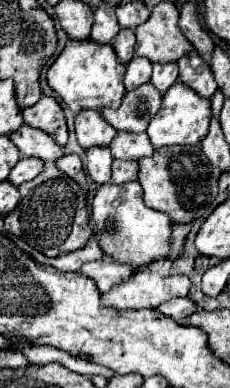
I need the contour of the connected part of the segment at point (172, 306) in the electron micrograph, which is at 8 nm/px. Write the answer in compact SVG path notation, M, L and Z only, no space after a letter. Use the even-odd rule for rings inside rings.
M182 297L182 299L166 301L164 305L158 305L158 311L160 311L162 315L166 315L166 317L172 317L174 321L182 321L184 317L192 315L194 311L198 311L198 307L196 307L190 299Z

